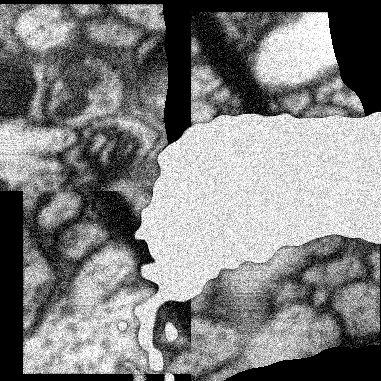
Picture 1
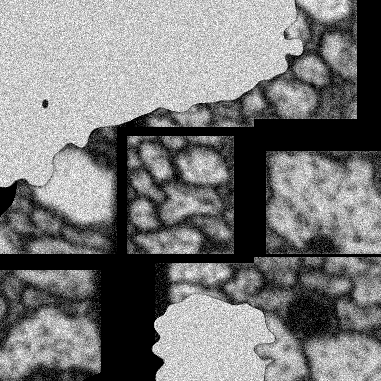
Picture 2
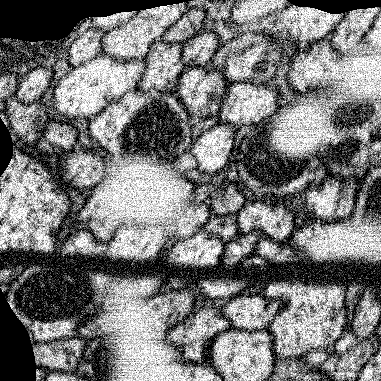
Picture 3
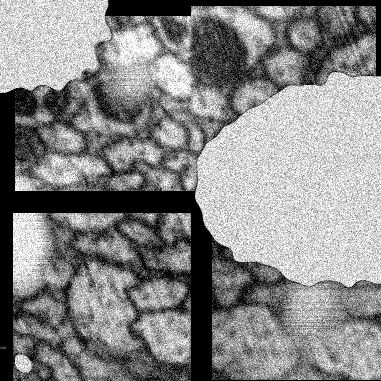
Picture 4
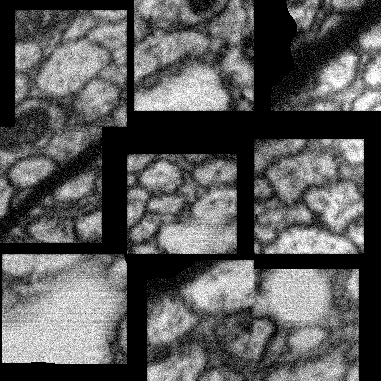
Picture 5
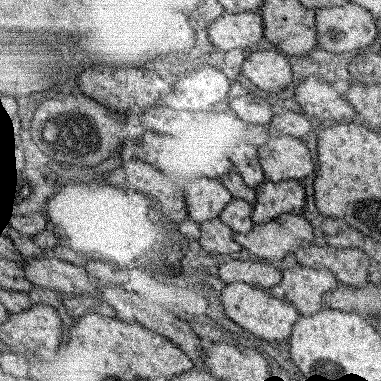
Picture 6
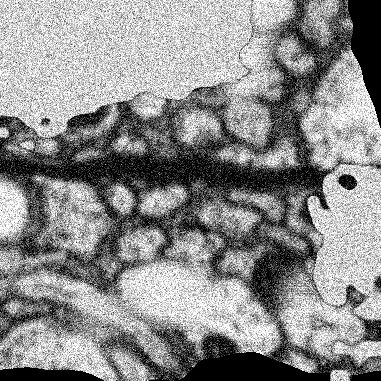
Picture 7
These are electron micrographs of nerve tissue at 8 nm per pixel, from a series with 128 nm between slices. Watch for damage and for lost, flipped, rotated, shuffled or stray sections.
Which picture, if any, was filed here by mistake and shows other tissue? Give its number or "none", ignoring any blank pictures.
none

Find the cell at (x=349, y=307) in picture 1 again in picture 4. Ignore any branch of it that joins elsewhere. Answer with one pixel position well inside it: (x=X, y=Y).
(x=169, y=336)

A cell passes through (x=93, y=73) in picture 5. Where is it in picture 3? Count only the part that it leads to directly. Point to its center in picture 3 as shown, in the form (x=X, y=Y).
(x=83, y=94)

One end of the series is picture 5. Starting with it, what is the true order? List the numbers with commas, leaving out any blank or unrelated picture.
5, 6, 2, 7, 1, 3, 4

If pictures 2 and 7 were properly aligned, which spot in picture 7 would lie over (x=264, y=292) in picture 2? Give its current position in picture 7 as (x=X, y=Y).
(x=239, y=260)

